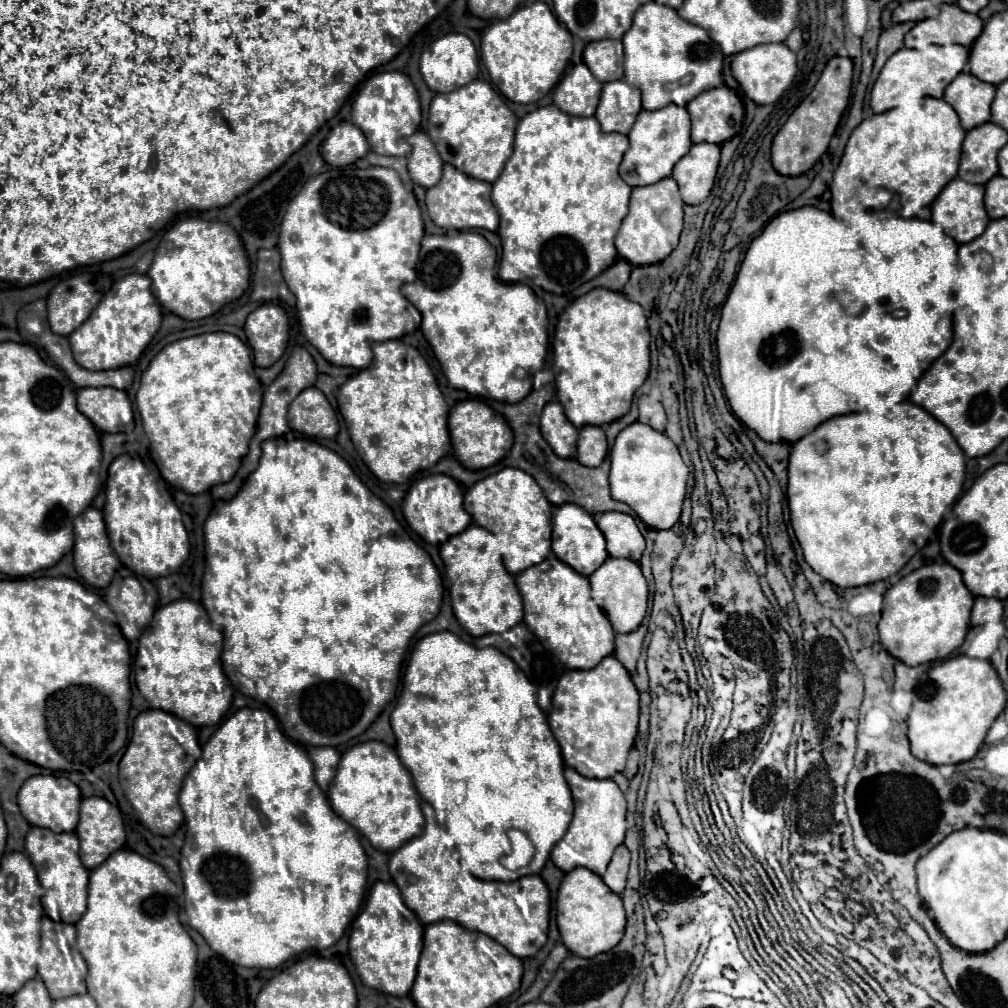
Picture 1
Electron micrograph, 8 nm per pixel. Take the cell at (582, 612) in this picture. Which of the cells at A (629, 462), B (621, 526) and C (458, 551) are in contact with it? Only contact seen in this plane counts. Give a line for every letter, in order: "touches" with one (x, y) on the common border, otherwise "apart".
A: apart
B: apart
C: touches (520, 597)

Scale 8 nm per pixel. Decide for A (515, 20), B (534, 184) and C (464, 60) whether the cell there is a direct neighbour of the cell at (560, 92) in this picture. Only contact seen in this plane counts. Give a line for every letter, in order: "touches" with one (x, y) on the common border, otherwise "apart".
A: touches (560, 77)
B: touches (571, 114)
C: apart

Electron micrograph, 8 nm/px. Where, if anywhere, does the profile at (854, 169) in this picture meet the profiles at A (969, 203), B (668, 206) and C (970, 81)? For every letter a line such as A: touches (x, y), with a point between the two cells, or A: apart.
A: touches (941, 190)
B: apart
C: touches (956, 113)

